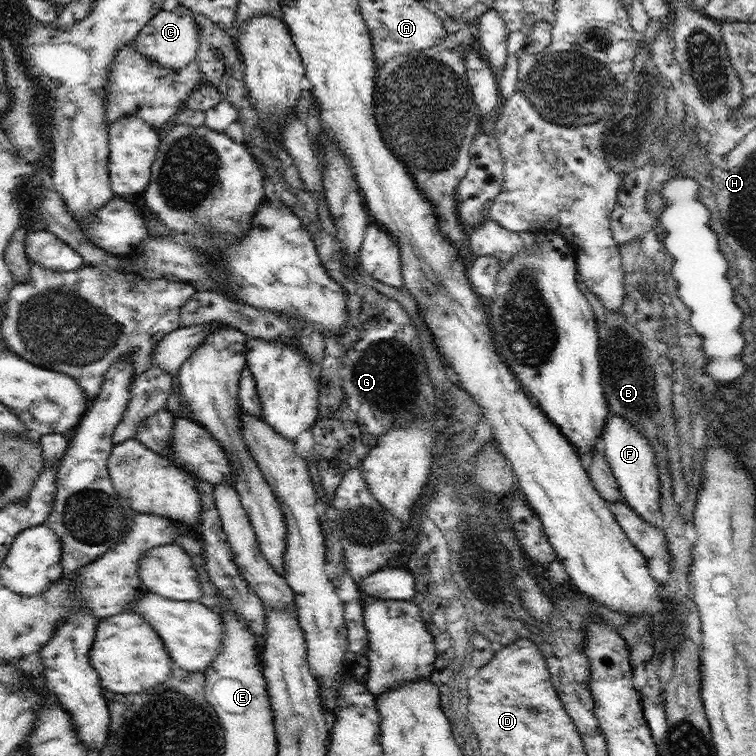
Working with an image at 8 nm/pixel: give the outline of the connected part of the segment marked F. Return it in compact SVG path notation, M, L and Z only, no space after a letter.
M611 411L610 415L610 419L608 418L604 424L604 430L602 430L597 442L597 448L605 452L608 465L616 477L624 501L642 519L656 526L656 510L661 509L661 484L650 441L644 437L644 434L636 430L632 421L626 420L618 413Z

